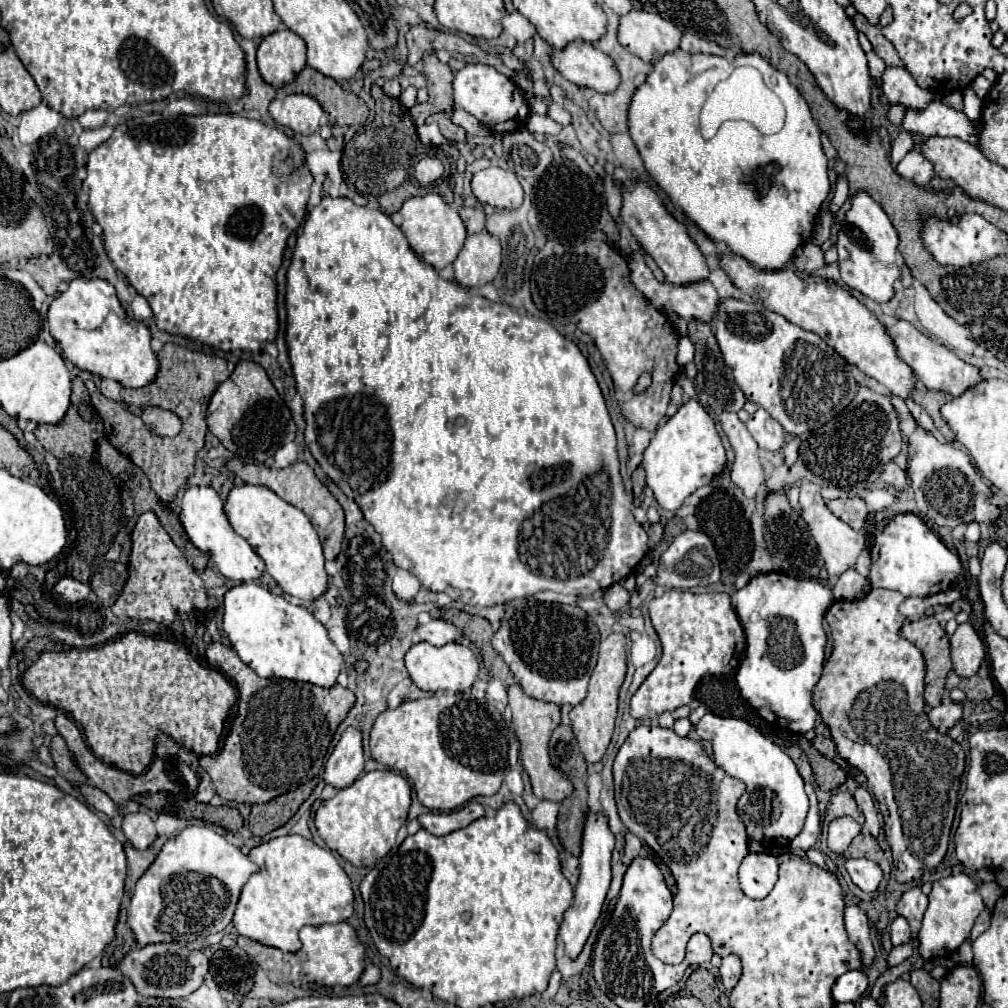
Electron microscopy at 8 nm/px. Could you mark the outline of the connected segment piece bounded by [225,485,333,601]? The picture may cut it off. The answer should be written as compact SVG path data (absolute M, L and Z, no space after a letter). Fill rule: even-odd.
M241 485L241 487L233 487L231 491L229 491L229 497L227 497L227 501L225 501L225 513L227 513L227 519L229 519L229 523L231 523L231 527L235 529L235 533L237 535L241 535L251 547L253 547L253 551L265 561L265 571L277 581L277 585L287 593L287 595L291 595L291 597L297 597L297 599L301 599L301 601L313 601L313 599L317 599L317 597L321 597L321 595L325 595L325 591L327 591L327 587L329 587L329 575L325 573L325 569L323 569L323 563L325 560L333 560L333 559L323 559L323 549L321 549L321 543L319 543L319 537L317 537L317 531L313 529L313 525L311 525L311 521L309 521L309 517L303 513L303 511L299 511L297 507L293 507L291 503L287 503L287 501L283 501L281 497L277 497L271 489L267 489L267 487L259 487L259 485Z

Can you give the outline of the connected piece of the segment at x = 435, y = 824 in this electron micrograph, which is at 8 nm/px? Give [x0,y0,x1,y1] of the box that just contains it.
[419,803,483,837]

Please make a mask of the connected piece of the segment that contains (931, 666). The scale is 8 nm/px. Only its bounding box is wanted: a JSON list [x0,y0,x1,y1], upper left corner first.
[901,617,951,707]

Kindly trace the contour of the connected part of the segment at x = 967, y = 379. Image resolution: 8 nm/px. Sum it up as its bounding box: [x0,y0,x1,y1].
[887,321,983,397]

